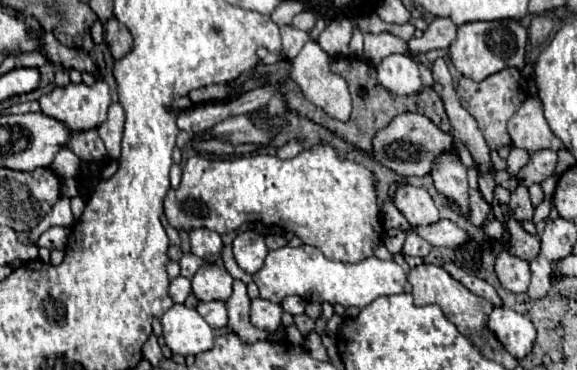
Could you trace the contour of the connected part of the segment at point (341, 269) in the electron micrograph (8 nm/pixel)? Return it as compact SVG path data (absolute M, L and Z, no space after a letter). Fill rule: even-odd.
M302 244L298 248L284 246L278 250L270 250L264 260L264 266L256 274L252 274L252 280L260 290L260 298L276 304L280 304L282 298L296 294L302 296L306 302L330 302L330 304L342 304L344 308L348 306L366 308L380 296L402 294L412 290L402 266L394 260L384 262L372 256L356 264L344 264L328 260L318 248L308 244Z

